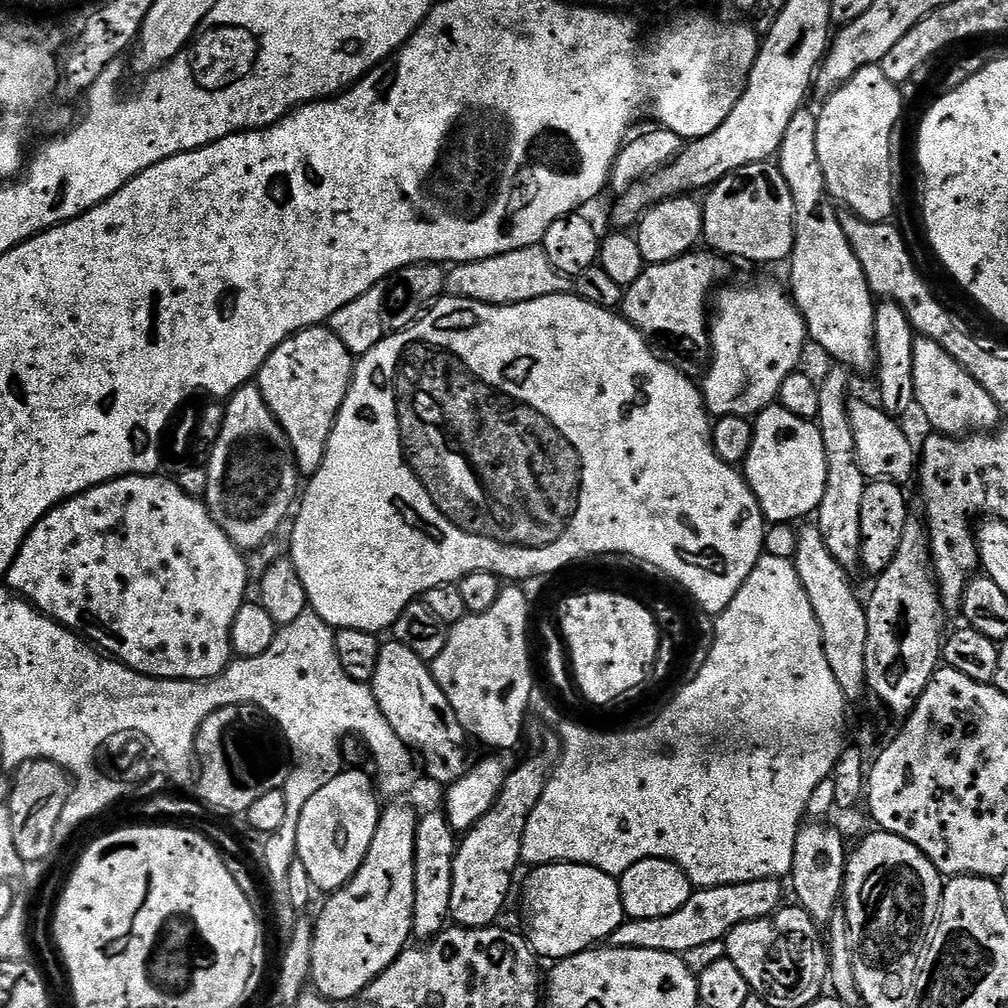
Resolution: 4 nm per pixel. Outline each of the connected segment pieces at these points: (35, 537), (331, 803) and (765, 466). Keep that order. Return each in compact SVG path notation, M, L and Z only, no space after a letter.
M164 474L120 476L117 480L100 484L80 496L65 500L59 508L50 509L20 543L18 554L8 571L6 584L15 595L31 602L45 616L71 628L85 640L94 642L97 649L135 672L153 676L156 680L212 680L226 671L233 655L234 614L238 614L238 610L246 603L247 596L244 595L248 592L248 564L244 561L245 553L224 533L222 526L214 522L203 499L187 496L175 479L167 478L172 479Z
M341 770L339 774L322 790L306 802L302 810L302 818L298 818L298 846L296 847L296 858L306 866L306 874L310 874L310 882L313 889L324 891L324 894L337 892L342 886L354 878L354 874L362 866L366 858L366 850L370 850L370 842L374 842L374 830L378 830L382 803L376 797L376 788L372 780L364 772L348 772Z
M769 406L755 417L752 430L750 454L742 465L742 475L748 481L748 488L756 495L756 500L764 512L769 525L792 524L803 516L819 509L822 494L826 494L826 446L822 446L822 434L813 421L798 418L790 410L779 406Z

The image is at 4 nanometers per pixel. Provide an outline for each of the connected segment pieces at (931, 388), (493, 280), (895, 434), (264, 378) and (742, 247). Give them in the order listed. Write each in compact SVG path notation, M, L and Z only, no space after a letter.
M917 335L914 342L914 398L915 407L920 408L922 415L928 419L929 429L935 430L941 436L967 436L973 432L990 432L1001 423L1000 407L986 394L984 387L965 370L938 342Z
M540 246L510 250L478 262L457 264L446 276L447 295L477 300L483 304L521 304L547 296L568 294L573 288L573 281L557 270Z
M848 400L848 417L854 430L854 446L858 466L869 481L893 480L895 484L907 485L907 480L917 475L918 448L906 433L900 429L901 421L893 418L875 403L867 404L864 400Z
M327 326L306 328L284 340L260 367L258 387L282 426L300 475L310 478L322 466L328 439L352 384L354 357Z
M775 163L742 166L707 189L705 196L708 197L702 200L702 236L706 244L708 240L707 247L713 253L741 256L756 264L772 264L775 260L787 261L791 257L796 237L794 198Z

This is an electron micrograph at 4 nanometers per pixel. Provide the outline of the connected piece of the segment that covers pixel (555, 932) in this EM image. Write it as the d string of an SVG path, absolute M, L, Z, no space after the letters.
M561 862L558 864L541 864L533 867L532 872L528 876L528 881L524 884L524 928L528 945L536 953L537 957L548 959L548 962L555 962L558 960L565 960L579 952L586 952L589 948L599 945L601 942L607 941L614 934L614 930L618 930L618 926L623 924L626 917L624 915L624 907L622 906L622 898L620 897L620 885L617 877L608 876L602 870L598 870L589 864L569 864Z

